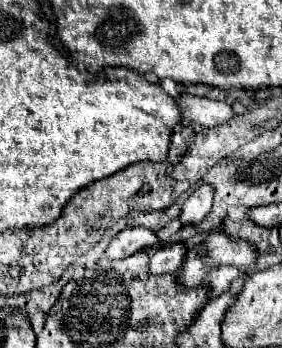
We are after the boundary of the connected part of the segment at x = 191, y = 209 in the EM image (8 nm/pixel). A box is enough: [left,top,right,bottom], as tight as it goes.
[181,184,215,224]

